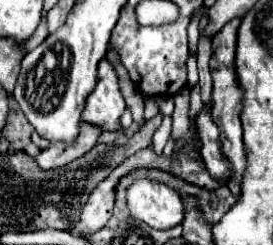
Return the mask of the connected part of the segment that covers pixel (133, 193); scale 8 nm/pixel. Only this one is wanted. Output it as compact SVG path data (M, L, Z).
M141 179L133 183L127 191L127 203L131 217L153 229L171 229L185 219L185 207L179 193L155 181Z

